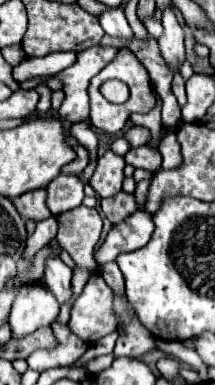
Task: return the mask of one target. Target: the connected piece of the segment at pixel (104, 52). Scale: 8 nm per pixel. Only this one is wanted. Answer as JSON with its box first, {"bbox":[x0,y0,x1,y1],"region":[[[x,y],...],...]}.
{"bbox":[56,46,118,121],"region":[[[94,46],[78,53],[72,67],[60,71],[56,77],[64,83],[66,99],[60,107],[60,119],[86,121],[88,119],[88,85],[94,75],[114,59],[118,50],[113,47]]]}

